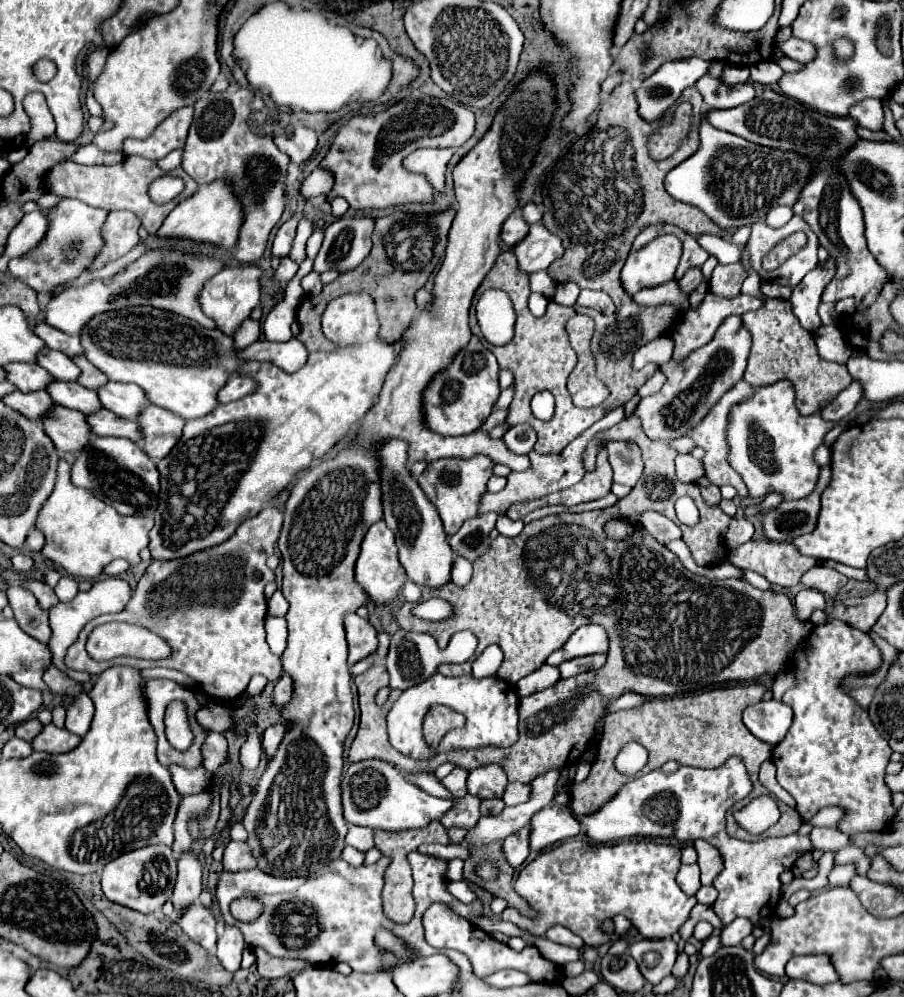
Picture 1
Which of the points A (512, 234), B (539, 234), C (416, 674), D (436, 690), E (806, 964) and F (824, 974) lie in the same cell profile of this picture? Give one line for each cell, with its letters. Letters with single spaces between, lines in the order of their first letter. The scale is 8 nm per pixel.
A
B
C
D
E F

